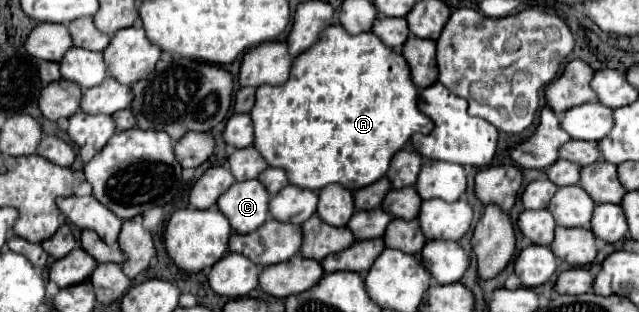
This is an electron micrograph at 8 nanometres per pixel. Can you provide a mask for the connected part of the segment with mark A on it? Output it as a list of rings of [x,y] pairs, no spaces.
[[[332,24],[328,26],[328,30],[324,30],[324,34],[320,36],[320,42],[316,42],[316,46],[308,48],[304,54],[300,54],[294,64],[292,64],[292,74],[290,74],[290,80],[282,86],[260,86],[256,90],[256,104],[250,112],[252,116],[252,122],[254,122],[254,146],[260,150],[260,154],[264,156],[264,160],[270,164],[270,166],[276,166],[276,168],[282,168],[286,170],[288,178],[292,184],[296,186],[302,186],[302,188],[308,188],[308,190],[322,190],[324,186],[328,184],[342,184],[346,186],[348,190],[360,190],[362,186],[370,186],[372,182],[380,180],[386,172],[388,172],[388,166],[390,166],[390,160],[396,152],[400,152],[412,138],[412,134],[420,132],[420,134],[430,134],[432,128],[434,128],[434,122],[422,114],[418,110],[418,88],[412,84],[412,76],[410,76],[410,66],[408,62],[404,60],[404,56],[388,46],[384,46],[384,42],[374,34],[374,32],[364,32],[364,34],[348,34],[340,24]]]

